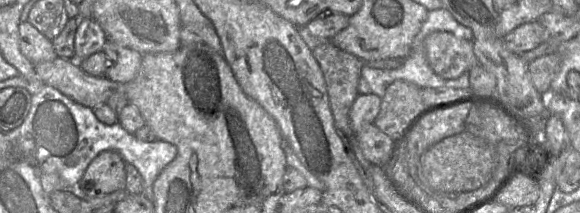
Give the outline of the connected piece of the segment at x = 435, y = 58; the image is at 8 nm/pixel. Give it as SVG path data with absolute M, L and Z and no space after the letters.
M447 31L428 34L422 47L432 70L445 79L469 72L476 61L473 41Z

